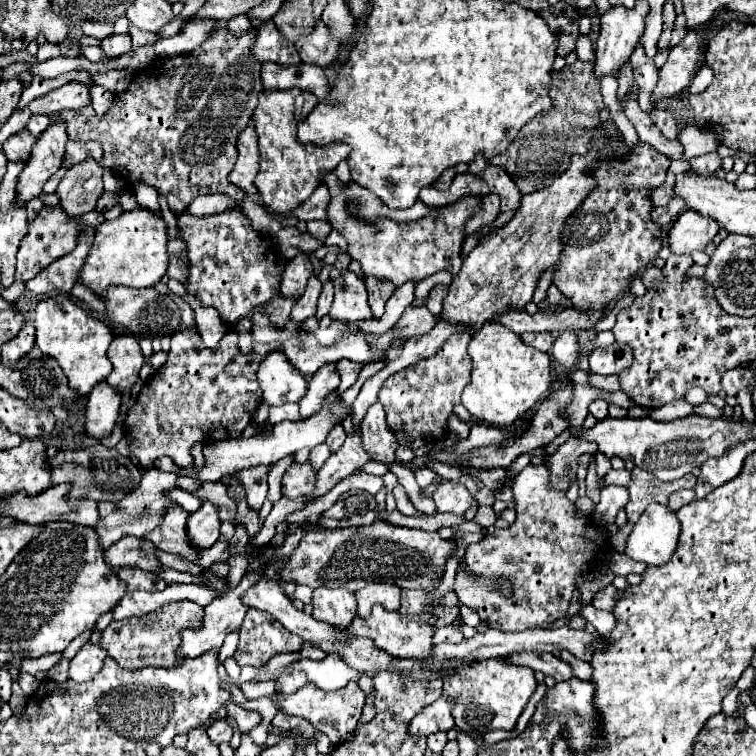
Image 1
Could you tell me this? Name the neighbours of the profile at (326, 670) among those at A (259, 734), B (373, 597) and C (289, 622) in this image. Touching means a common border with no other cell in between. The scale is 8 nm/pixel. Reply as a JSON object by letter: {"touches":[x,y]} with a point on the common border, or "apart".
{"A":{"touches":[331,690]},"B":"apart","C":{"touches":[351,665]}}

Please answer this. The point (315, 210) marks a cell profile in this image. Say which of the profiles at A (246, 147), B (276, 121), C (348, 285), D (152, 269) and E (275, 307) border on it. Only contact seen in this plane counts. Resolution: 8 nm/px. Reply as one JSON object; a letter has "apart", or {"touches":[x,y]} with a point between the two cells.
{"A":"apart","B":{"touches":[302,202]},"C":"apart","D":"apart","E":"apart"}

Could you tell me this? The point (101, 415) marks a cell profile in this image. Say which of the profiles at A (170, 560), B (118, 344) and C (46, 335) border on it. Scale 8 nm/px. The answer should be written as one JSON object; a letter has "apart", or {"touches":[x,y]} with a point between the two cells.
{"A":"apart","B":{"touches":[113,387]},"C":{"touches":[94,386]}}

